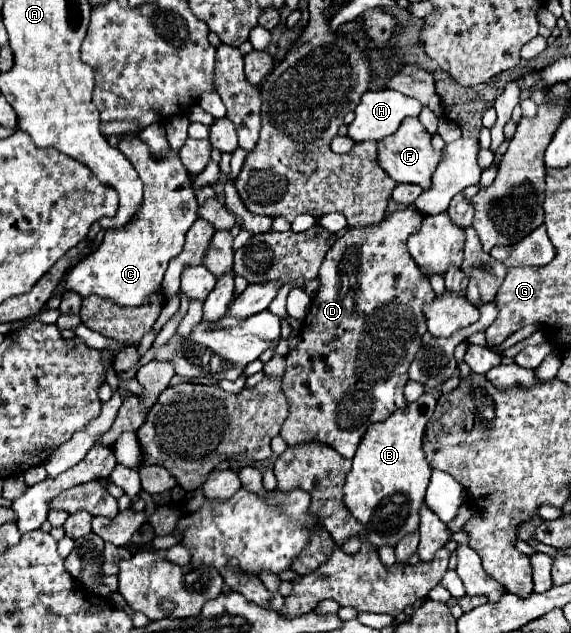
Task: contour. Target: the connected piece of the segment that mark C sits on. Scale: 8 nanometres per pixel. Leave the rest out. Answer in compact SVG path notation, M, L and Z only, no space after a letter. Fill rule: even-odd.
M124 135L118 143L118 149L128 157L128 161L138 171L142 183L144 183L144 201L140 211L136 213L134 221L128 223L128 227L106 231L100 247L92 251L86 259L82 259L76 267L72 267L64 291L76 291L82 297L98 295L104 299L110 299L114 305L146 305L150 303L150 297L160 291L164 271L168 267L168 261L176 257L182 251L182 243L186 237L186 231L192 227L192 223L198 219L198 203L192 191L192 179L186 167L182 165L180 157L170 149L162 159L154 159L148 151L148 147L140 141L140 137Z

